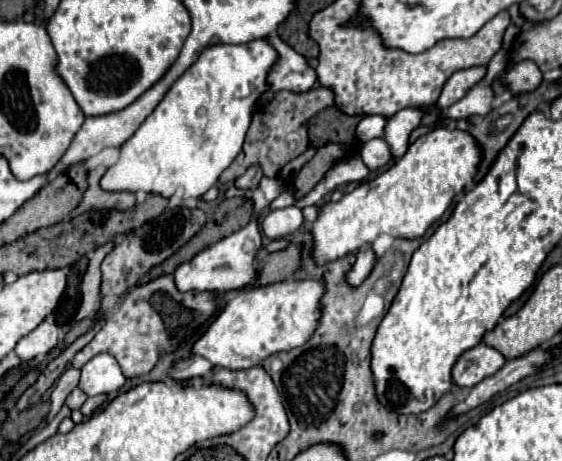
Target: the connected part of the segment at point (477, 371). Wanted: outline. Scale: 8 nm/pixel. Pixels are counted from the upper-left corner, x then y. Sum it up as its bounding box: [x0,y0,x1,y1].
[452,342,506,388]

